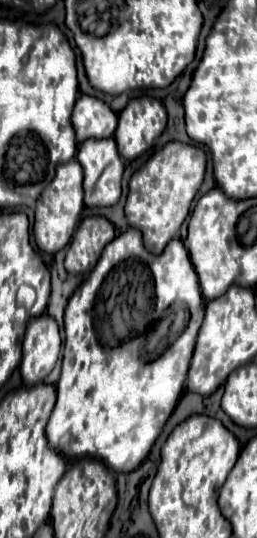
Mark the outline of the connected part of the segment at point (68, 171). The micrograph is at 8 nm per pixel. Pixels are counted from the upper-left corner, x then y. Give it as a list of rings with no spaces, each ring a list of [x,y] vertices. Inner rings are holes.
[[[72,159],[64,165],[56,167],[56,177],[52,183],[46,185],[42,191],[40,199],[36,201],[36,221],[34,221],[34,239],[40,251],[46,253],[56,253],[62,247],[68,245],[78,221],[80,221],[80,211],[84,207],[82,203],[84,191],[82,191],[82,165]]]

